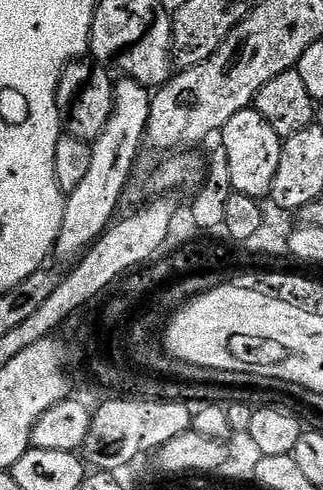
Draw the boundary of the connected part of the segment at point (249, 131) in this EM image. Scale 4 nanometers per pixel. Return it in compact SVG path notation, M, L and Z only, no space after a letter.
M248 109L237 113L237 117L233 117L223 126L221 138L221 146L228 154L232 188L256 201L262 200L262 195L270 196L277 169L281 165L284 136L277 134L273 125L265 121L259 111Z

